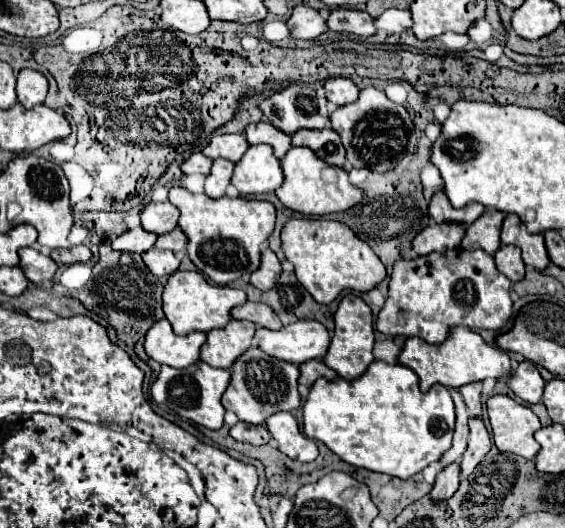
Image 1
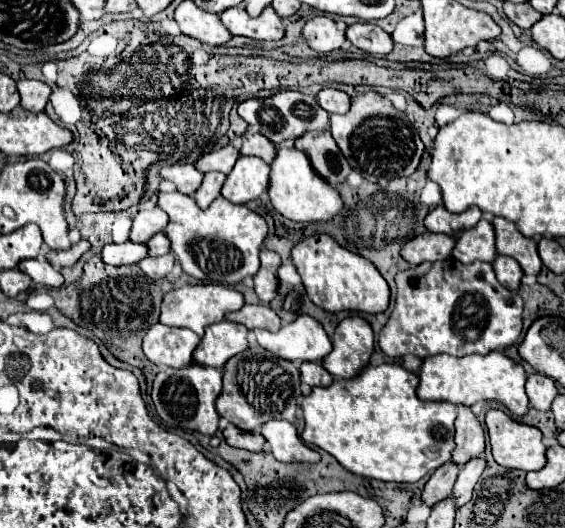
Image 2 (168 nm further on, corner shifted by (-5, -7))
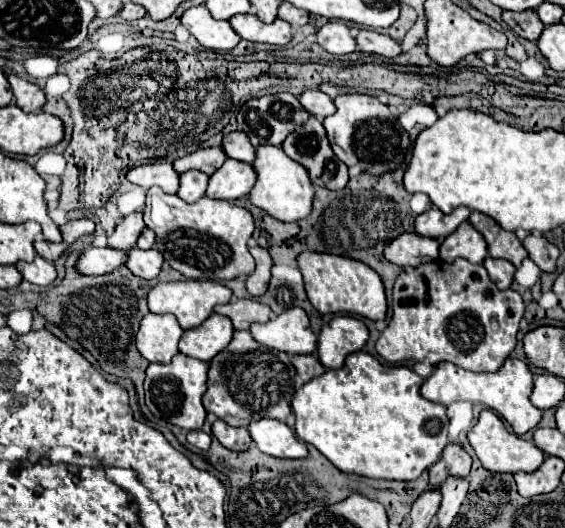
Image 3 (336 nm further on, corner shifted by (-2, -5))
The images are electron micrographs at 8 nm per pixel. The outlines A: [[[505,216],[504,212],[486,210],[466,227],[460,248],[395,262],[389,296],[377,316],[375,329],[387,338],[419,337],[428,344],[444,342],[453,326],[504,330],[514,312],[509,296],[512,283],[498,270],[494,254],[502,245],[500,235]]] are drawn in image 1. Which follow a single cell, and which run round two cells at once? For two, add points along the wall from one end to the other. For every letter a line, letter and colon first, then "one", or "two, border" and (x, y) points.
A: two, border (460, 248), (470, 250), (479, 248), (493, 256)

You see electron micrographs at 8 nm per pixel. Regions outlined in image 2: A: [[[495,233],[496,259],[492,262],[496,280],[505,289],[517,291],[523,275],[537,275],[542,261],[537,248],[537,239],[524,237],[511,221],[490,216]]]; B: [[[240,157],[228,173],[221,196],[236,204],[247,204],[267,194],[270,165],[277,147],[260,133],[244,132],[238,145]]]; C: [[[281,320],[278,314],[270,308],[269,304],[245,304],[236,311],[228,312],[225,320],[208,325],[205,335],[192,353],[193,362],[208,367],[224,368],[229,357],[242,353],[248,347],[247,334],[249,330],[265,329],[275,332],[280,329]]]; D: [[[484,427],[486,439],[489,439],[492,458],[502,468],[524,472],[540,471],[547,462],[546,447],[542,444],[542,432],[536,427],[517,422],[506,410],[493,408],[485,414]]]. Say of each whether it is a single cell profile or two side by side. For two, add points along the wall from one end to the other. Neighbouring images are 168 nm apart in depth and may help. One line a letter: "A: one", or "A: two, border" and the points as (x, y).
A: two, border (497, 254), (511, 256), (525, 274)
B: two, border (240, 156), (258, 156), (269, 166)
C: two, border (225, 320), (240, 322), (249, 329)
D: one

